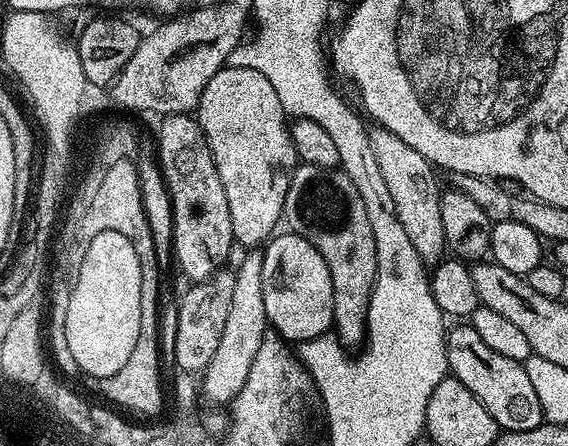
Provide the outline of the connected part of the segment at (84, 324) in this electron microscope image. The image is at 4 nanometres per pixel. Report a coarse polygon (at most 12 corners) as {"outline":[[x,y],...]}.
{"outline":[[98,229],[64,324],[79,374],[116,375],[140,339],[136,247]]}

